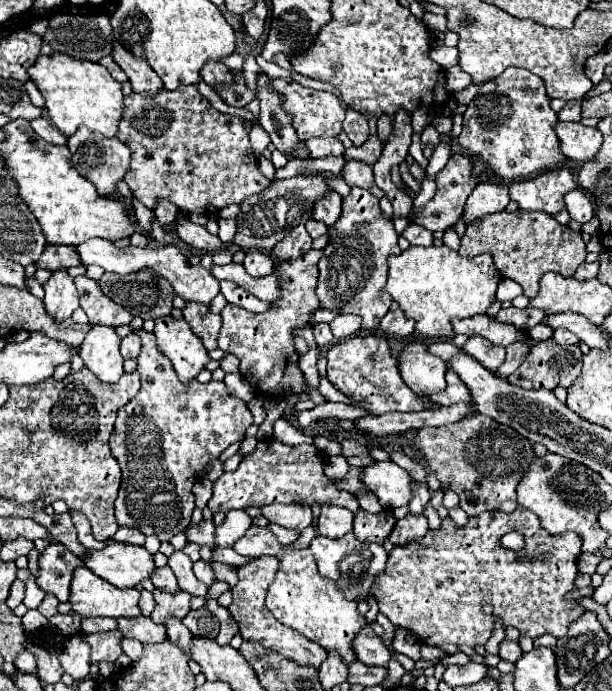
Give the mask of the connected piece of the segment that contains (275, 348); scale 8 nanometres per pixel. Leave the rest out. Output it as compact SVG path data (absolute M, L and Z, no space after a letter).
M310 250L298 260L280 262L276 270L280 276L282 296L272 308L264 314L252 314L240 306L226 304L222 310L222 330L218 346L240 358L240 374L250 382L256 394L276 394L276 392L302 392L302 372L298 368L298 352L292 342L292 328L310 322L310 316L320 302L316 298L316 280L318 280L318 262L322 250Z

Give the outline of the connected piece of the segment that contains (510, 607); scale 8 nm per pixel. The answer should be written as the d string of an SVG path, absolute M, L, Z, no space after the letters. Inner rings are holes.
M516 508L512 514L504 512L484 512L468 520L466 526L458 528L450 518L442 520L438 530L430 530L420 544L396 546L388 554L386 570L378 576L378 582L372 588L372 594L378 600L380 612L396 626L410 630L428 646L470 646L476 648L486 644L494 632L494 620L500 618L504 628L514 626L520 634L536 640L538 636L552 634L564 638L568 634L570 622L576 622L586 610L578 606L580 600L568 600L566 594L576 590L576 560L580 556L582 538L574 532L552 536L548 534L538 518L526 508ZM518 530L526 536L526 548L522 554L514 554L500 546L502 534ZM492 606L492 614L486 614L484 608Z

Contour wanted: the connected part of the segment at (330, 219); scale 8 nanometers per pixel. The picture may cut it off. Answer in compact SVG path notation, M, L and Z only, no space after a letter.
M332 190L328 196L314 204L312 218L324 222L326 226L332 226L338 220L338 214L342 214L342 196Z

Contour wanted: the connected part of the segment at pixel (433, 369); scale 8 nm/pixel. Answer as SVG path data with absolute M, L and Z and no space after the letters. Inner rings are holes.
M424 344L406 346L400 354L398 368L406 386L416 394L430 398L432 394L446 390L446 366L442 358L432 356Z

